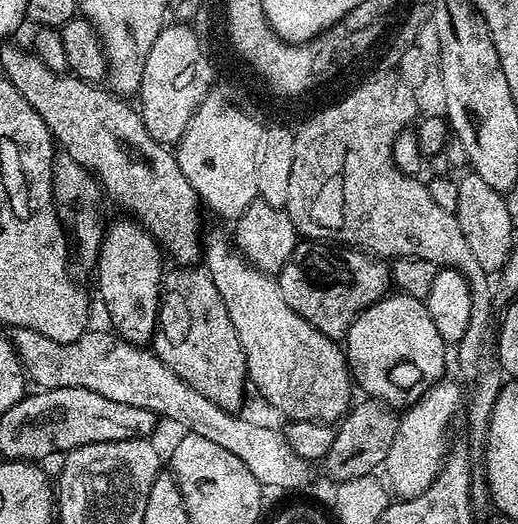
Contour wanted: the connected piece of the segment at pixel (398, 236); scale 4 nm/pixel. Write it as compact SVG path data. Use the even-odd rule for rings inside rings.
M393 79L376 80L368 87L361 88L347 103L324 112L324 115L317 116L311 123L304 120L296 128L300 138L296 144L296 164L294 169L290 170L290 191L286 193L286 211L290 222L294 222L297 233L309 241L331 242L333 245L347 246L349 249L359 250L377 258L426 258L426 262L434 262L440 268L452 268L455 272L463 274L472 291L470 326L466 326L466 334L462 334L462 338L455 344L454 352L461 374L472 383L472 401L469 404L467 401L466 404L469 440L467 443L473 449L476 447L476 450L480 450L488 441L490 414L494 414L494 402L498 402L498 394L502 387L502 369L494 355L492 288L488 285L490 276L482 270L482 266L478 266L478 258L470 254L470 246L466 243L466 238L462 238L462 230L455 215L442 210L442 206L437 206L430 199L430 190L423 179L402 174L402 170L394 166L394 138L417 119L416 96L417 93L410 86L406 86L406 82Z

